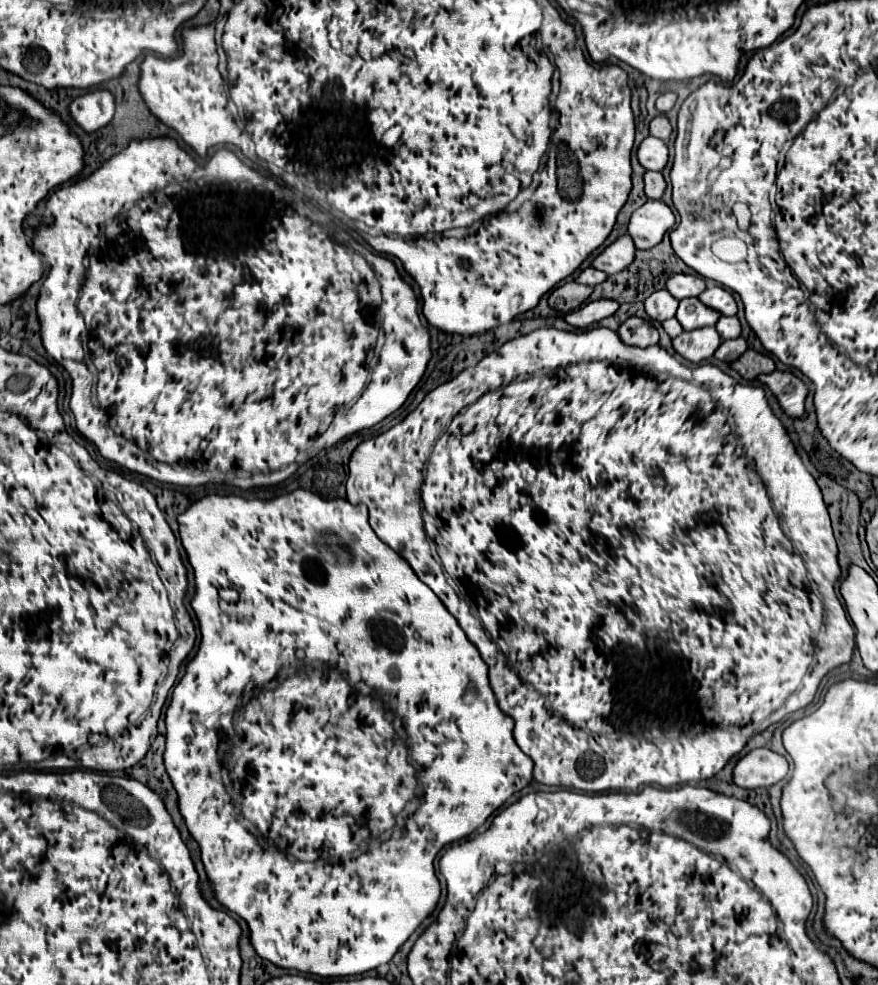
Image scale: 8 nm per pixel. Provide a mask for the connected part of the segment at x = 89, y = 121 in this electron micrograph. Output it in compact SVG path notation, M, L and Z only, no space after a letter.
M107 89L89 91L81 97L77 97L69 107L73 119L87 131L97 131L99 127L105 127L115 113L115 97Z

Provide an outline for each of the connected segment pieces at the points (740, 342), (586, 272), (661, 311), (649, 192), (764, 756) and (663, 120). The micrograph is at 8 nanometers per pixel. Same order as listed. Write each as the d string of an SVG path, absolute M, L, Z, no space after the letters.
M743 337L737 339L727 339L719 345L719 349L715 351L715 357L725 361L725 363L733 363L737 357L741 357L747 351L747 343Z
M587 267L587 269L583 269L583 271L579 273L577 281L579 281L579 283L585 283L585 285L591 285L591 287L595 287L595 285L603 283L607 277L609 277L607 273L603 273L603 271L597 271L595 267Z
M661 289L661 291L655 291L651 293L647 299L645 299L645 311L651 319L663 323L665 319L671 319L675 317L675 311L677 311L677 303L675 297L667 291L667 289Z
M647 171L645 173L645 195L649 199L661 199L665 191L665 179L657 171Z
M769 747L751 749L741 757L733 769L733 781L743 789L771 787L777 781L785 779L789 763L783 755L771 751Z
M663 113L657 115L657 117L651 121L649 129L651 129L651 135L655 135L655 137L659 137L659 139L663 139L663 141L667 141L669 135L671 135L671 131L673 131L669 119L667 119Z

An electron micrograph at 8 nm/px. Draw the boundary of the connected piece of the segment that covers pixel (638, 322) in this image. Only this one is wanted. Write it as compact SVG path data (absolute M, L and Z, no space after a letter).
M631 317L623 321L617 333L627 345L635 345L635 347L649 347L659 341L659 331L653 327L651 321L641 317Z

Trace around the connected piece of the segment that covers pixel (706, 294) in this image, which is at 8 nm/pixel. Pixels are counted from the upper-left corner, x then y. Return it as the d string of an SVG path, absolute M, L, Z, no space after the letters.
M709 285L699 295L699 301L705 303L707 307L717 309L721 315L735 315L737 313L737 303L735 303L733 295L727 289L719 287L719 285Z

